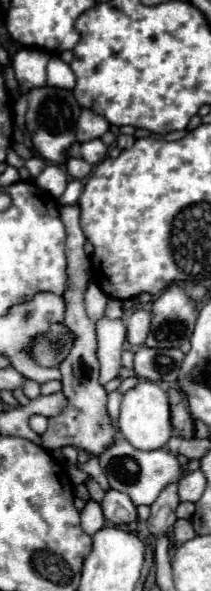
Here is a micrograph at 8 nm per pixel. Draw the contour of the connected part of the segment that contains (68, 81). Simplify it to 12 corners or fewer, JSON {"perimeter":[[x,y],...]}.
{"perimeter":[[58,56],[48,62],[48,86],[74,90],[76,78]]}

